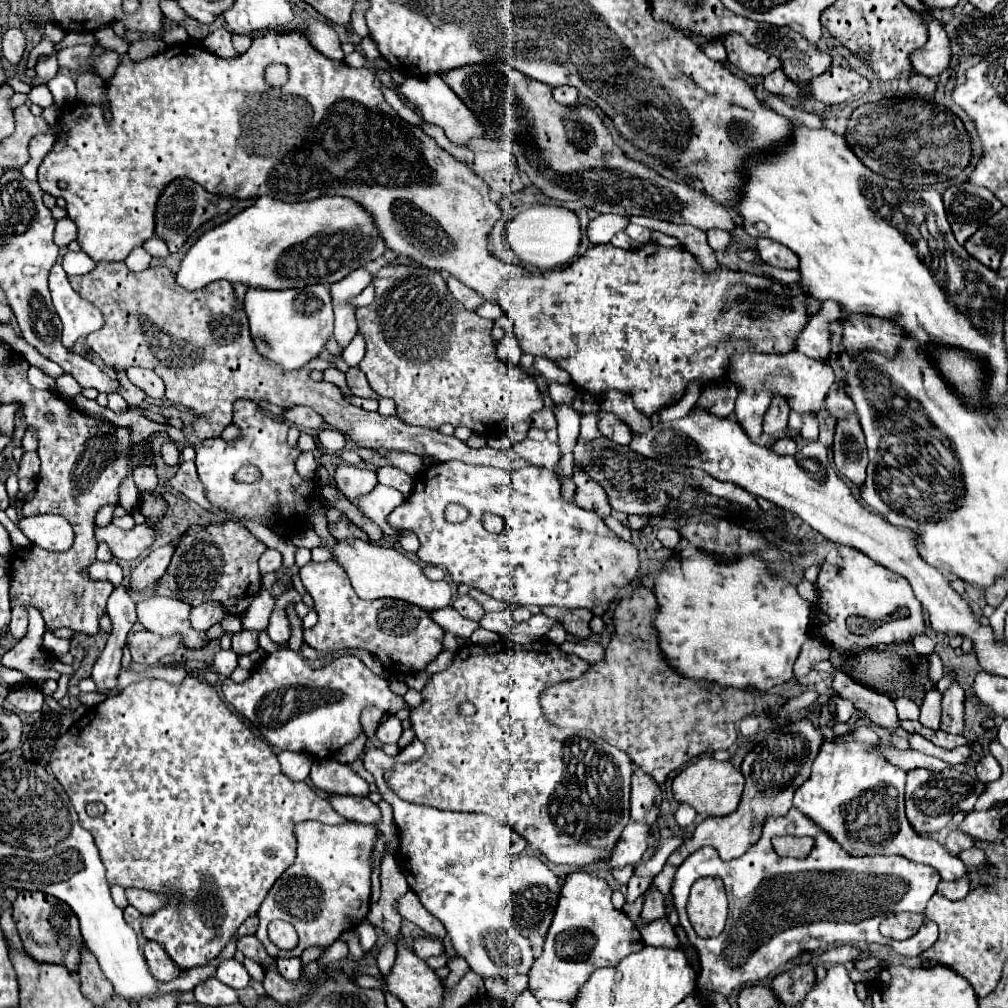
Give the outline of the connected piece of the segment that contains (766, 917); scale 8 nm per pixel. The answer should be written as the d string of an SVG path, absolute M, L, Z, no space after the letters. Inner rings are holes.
M792 807L782 817L766 817L764 825L762 825L760 841L754 843L738 859L724 863L718 857L718 851L714 847L702 847L696 853L692 853L678 867L678 871L674 875L672 897L674 897L678 917L680 917L680 925L684 927L688 939L694 943L694 947L698 949L698 955L700 955L702 971L698 973L696 993L704 1005L710 1005L710 995L714 991L728 997L730 993L734 993L734 989L738 991L746 983L766 979L774 969L778 969L778 965L792 961L792 957L798 957L802 953L816 953L832 943L852 943L852 941L880 943L880 945L890 945L896 953L906 955L906 957L924 953L930 945L934 945L934 941L938 937L938 927L934 923L924 923L918 929L918 933L906 941L886 939L878 931L878 925L882 919L886 919L894 913L900 913L900 911L922 913L928 899L936 893L938 883L940 883L940 877L938 877L936 869L930 869L930 865L910 863L898 855L890 855L890 857L888 855L864 855L864 857L848 855L826 831L818 829L818 825L814 825L814 821L808 821L808 817L802 811ZM774 835L794 835L794 837L810 835L816 839L816 843L814 843L812 853L806 859L786 859L786 857L778 857L774 853L774 847L770 841ZM706 875L714 875L724 881L726 895L730 901L730 915L728 915L726 929L718 937L712 937L712 939L698 937L686 917L688 891L698 877L706 877Z

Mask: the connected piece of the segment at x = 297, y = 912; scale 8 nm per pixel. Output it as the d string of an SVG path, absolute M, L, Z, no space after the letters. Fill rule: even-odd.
M304 821L296 825L296 839L298 839L298 855L292 867L288 867L280 879L274 883L274 887L270 889L270 893L266 895L266 899L262 901L260 909L258 909L258 931L256 937L262 941L264 949L268 951L268 955L272 957L300 957L302 951L310 949L310 947L328 947L332 945L344 931L354 929L356 925L360 925L368 911L370 911L370 849L374 843L374 831L376 825L362 825L362 823L352 823L346 821L346 825L324 825L320 821ZM274 919L284 919L288 923L294 925L296 933L298 933L298 945L290 951L284 951L280 947L276 947L268 935L266 935L266 927L270 921Z

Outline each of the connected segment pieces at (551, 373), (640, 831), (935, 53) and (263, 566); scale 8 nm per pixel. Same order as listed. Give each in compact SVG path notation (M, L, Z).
M536 359L534 361L534 369L546 377L546 379L554 379L554 381L560 381L560 383L568 383L568 373L564 373L562 369L558 369L552 361L546 361L546 359Z
M628 823L622 831L622 837L618 839L618 845L614 845L614 853L606 857L606 863L610 871L622 869L624 865L636 865L646 851L646 837L650 833L648 825L642 823Z
M938 19L928 25L928 43L910 55L910 63L918 75L936 79L948 69L952 61L952 49L948 35Z
M268 548L259 559L260 575L264 577L266 573L274 573L282 567L282 553L276 549Z

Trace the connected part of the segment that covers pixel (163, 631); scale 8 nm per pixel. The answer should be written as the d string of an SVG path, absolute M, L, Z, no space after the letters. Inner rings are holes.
M154 591L146 593L144 599L136 603L136 615L144 629L158 633L158 635L184 635L184 645L190 649L204 647L204 633L198 633L188 623L190 605L184 601L178 601L174 597L162 597L154 595Z

